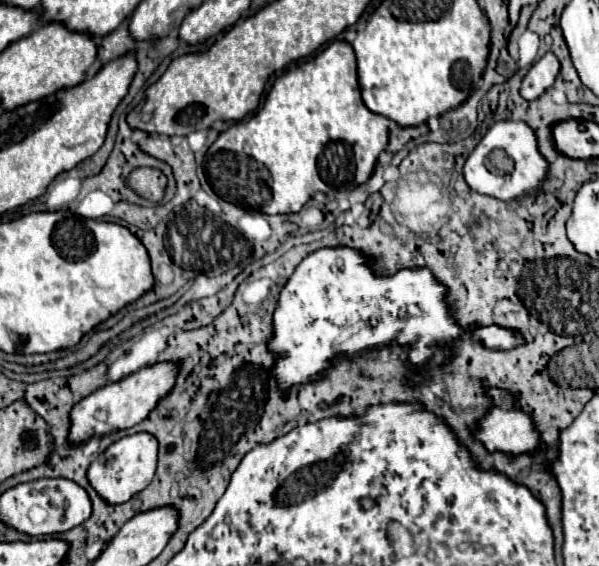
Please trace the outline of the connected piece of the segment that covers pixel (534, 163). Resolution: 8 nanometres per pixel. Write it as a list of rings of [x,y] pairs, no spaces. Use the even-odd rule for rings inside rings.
[[[502,120],[502,122],[496,122],[486,132],[486,136],[480,140],[480,144],[468,156],[468,160],[464,164],[464,178],[474,192],[488,194],[498,200],[514,200],[514,198],[534,192],[540,186],[540,182],[544,180],[546,170],[548,170],[548,162],[538,152],[538,144],[536,144],[536,136],[534,136],[532,128],[528,128],[528,124],[524,124],[524,122]],[[496,148],[502,148],[514,160],[514,172],[504,174],[504,176],[496,176],[486,168],[486,156]]]

